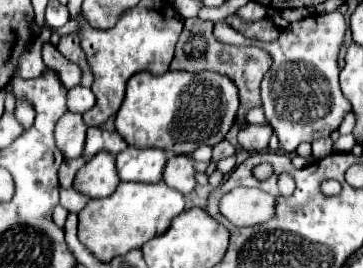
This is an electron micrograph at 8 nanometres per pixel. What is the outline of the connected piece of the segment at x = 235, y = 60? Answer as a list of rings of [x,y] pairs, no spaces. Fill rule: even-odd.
[[[197,17],[193,19],[185,19],[185,27],[183,33],[177,41],[177,49],[175,49],[175,59],[171,61],[171,69],[173,71],[215,71],[221,75],[227,75],[239,89],[239,111],[235,121],[239,123],[239,127],[247,127],[247,111],[253,107],[261,105],[261,97],[259,97],[259,83],[263,79],[263,75],[267,73],[267,69],[271,67],[271,57],[257,49],[257,47],[231,47],[231,45],[223,45],[213,37],[213,23],[211,21],[201,21]]]

